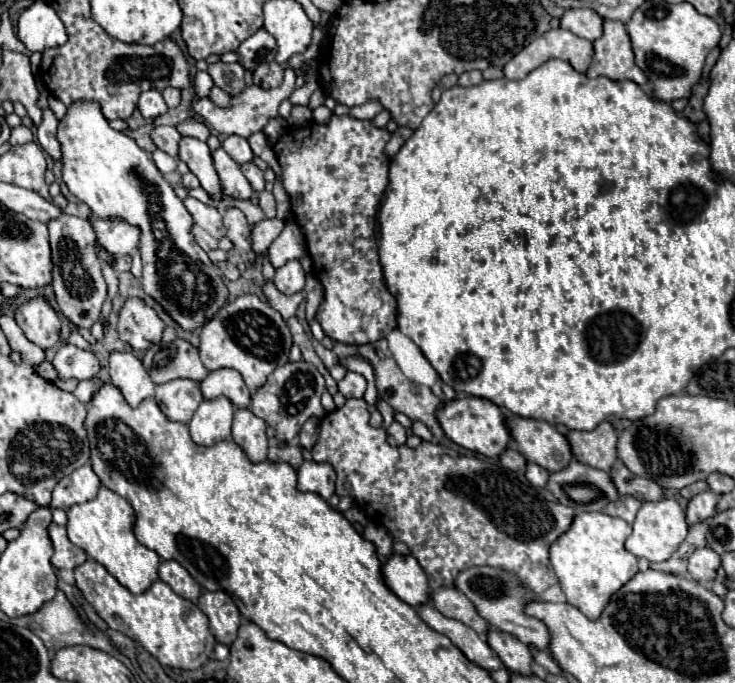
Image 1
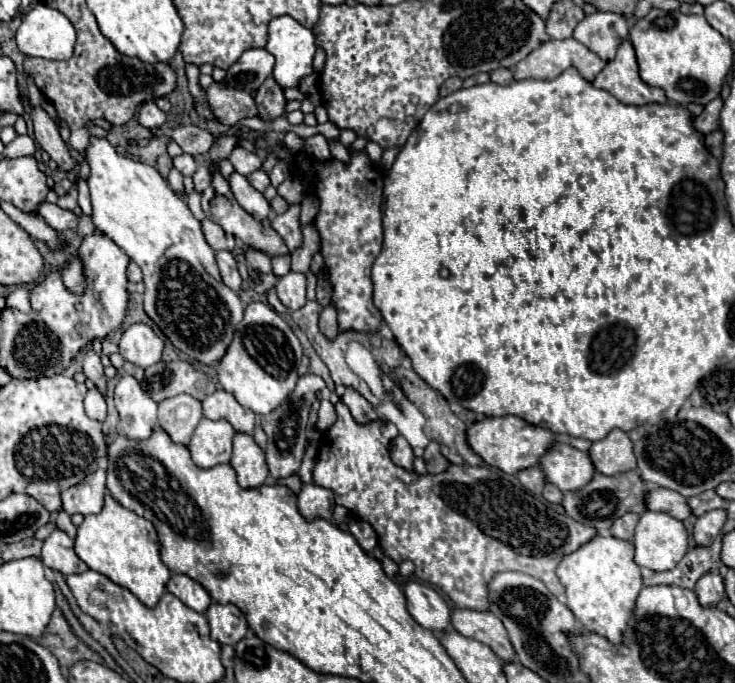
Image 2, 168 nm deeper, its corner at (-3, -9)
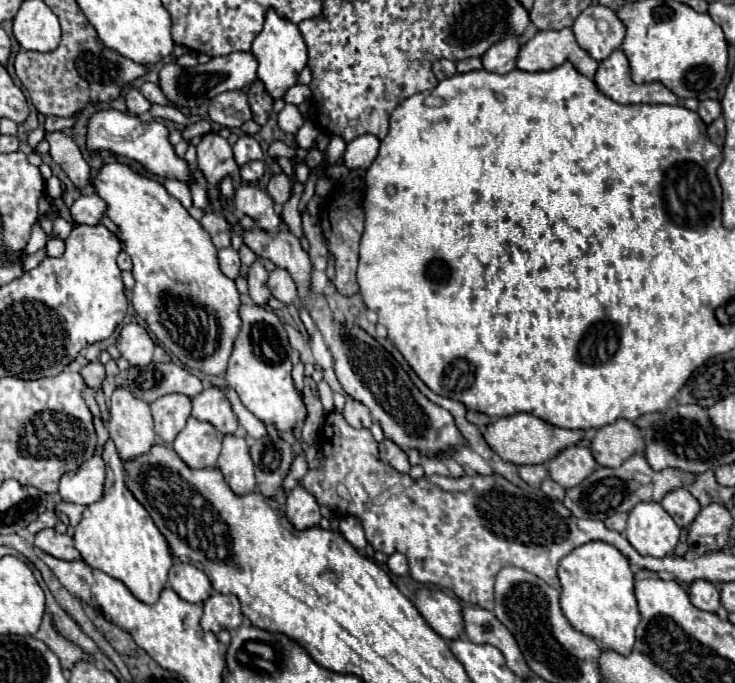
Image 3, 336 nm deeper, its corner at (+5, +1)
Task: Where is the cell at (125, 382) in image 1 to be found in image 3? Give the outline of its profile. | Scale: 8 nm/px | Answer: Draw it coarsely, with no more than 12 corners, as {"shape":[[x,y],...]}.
{"shape":[[111,396],[109,434],[121,460],[155,444],[149,404]]}

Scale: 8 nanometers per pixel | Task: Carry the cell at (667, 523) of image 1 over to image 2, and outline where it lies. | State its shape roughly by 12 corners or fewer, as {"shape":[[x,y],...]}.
{"shape":[[643,512],[635,562],[673,570],[687,552],[683,522]]}

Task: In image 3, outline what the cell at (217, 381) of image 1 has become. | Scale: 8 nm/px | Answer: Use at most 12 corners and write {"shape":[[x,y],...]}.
{"shape":[[217,386],[193,398],[193,416],[223,434],[239,426],[229,398]]}

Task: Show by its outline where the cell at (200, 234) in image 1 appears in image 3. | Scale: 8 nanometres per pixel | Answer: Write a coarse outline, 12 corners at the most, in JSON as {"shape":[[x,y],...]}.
{"shape":[[219,250],[219,266],[227,278],[239,274],[239,252]]}

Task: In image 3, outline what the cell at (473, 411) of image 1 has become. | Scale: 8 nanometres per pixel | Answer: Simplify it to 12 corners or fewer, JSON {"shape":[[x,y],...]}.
{"shape":[[533,414],[503,416],[483,438],[501,460],[545,464],[583,438]]}

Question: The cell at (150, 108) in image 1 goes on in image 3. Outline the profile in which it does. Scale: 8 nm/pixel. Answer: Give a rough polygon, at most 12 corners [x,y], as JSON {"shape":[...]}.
{"shape":[[135,88],[127,92],[127,110],[135,116],[151,110],[149,102]]}

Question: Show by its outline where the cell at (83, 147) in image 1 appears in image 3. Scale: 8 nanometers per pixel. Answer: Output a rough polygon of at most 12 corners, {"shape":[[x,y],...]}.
{"shape":[[125,162],[91,180],[133,260],[133,308],[223,376],[239,292],[201,224]]}

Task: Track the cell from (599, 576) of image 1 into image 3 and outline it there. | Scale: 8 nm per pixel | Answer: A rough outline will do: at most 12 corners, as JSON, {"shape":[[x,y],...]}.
{"shape":[[593,540],[559,562],[569,624],[629,654],[633,572]]}

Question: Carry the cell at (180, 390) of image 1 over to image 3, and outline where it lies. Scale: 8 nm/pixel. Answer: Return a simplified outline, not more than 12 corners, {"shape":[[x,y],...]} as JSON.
{"shape":[[165,394],[151,402],[163,444],[171,444],[191,416],[191,398]]}

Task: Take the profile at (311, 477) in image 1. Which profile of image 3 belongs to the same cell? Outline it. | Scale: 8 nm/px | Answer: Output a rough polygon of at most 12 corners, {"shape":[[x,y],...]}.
{"shape":[[303,486],[287,494],[287,518],[297,530],[321,520],[317,498]]}

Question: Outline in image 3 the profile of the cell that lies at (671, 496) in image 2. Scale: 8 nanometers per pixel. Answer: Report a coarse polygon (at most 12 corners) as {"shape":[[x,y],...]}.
{"shape":[[685,488],[667,492],[665,512],[679,526],[689,526],[699,502]]}

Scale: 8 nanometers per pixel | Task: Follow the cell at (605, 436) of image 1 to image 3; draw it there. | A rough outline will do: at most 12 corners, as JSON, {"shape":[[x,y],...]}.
{"shape":[[629,420],[599,428],[591,440],[597,464],[621,466],[641,452],[639,428]]}

